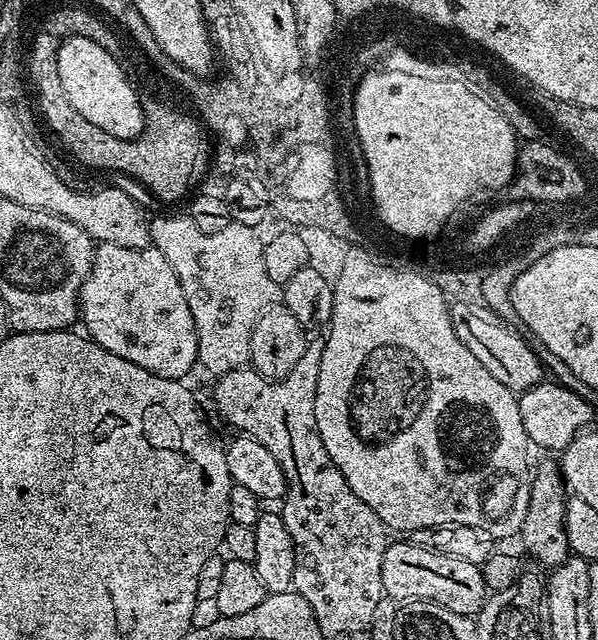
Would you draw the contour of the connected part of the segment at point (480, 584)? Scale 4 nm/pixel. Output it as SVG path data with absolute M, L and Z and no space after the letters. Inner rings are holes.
M401 545L392 550L387 561L385 584L390 598L397 601L425 601L429 605L439 605L443 609L455 611L455 615L480 618L480 613L489 605L489 581L485 578L486 570L475 563L463 563L463 559L455 559L451 555L438 553L432 547L424 549L421 545Z

